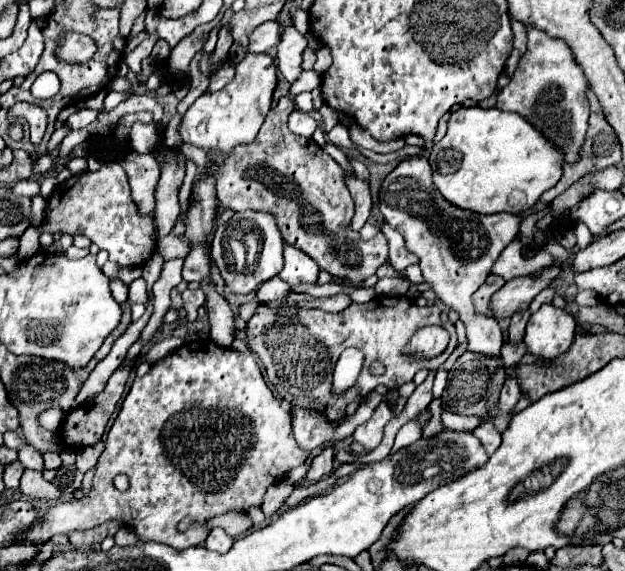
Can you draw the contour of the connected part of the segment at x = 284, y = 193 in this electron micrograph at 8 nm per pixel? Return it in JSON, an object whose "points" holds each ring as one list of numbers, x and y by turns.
{"points":[[280,98,276,108,268,112,266,122,262,124,256,140,248,146,236,146,228,156,220,156,216,160,218,164,218,200,236,212,244,210,264,210,270,212,276,218,278,230,284,238,284,242,300,248,310,258,316,260,316,264,338,278,348,278,352,284,358,284,372,276,380,266,388,262,388,242,384,234,380,232,370,242,362,242,358,232,352,232,348,228,350,218,354,214,354,202,350,198,350,192,346,188,346,172,332,160,324,148,320,148,314,140,296,136,288,130,288,116,294,110,292,98]]}

